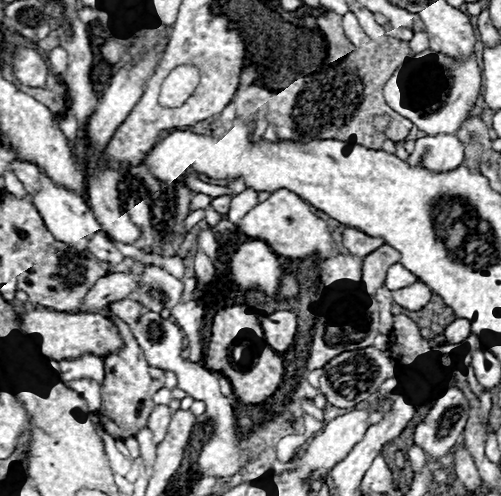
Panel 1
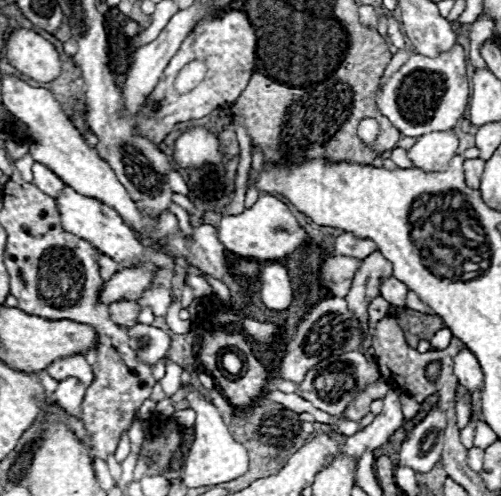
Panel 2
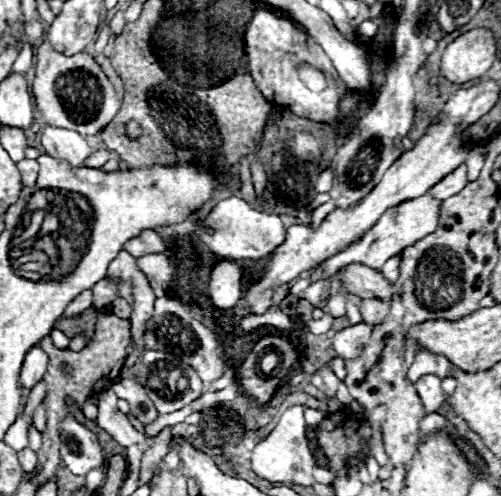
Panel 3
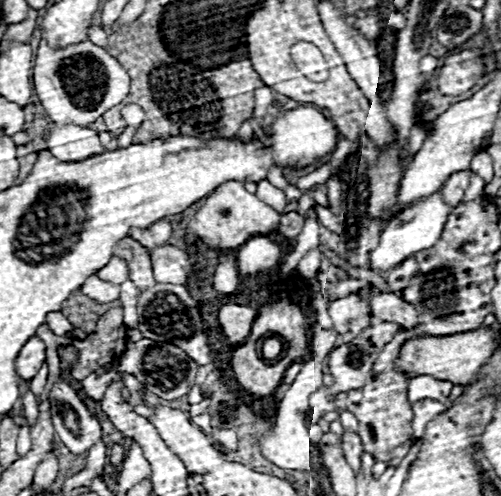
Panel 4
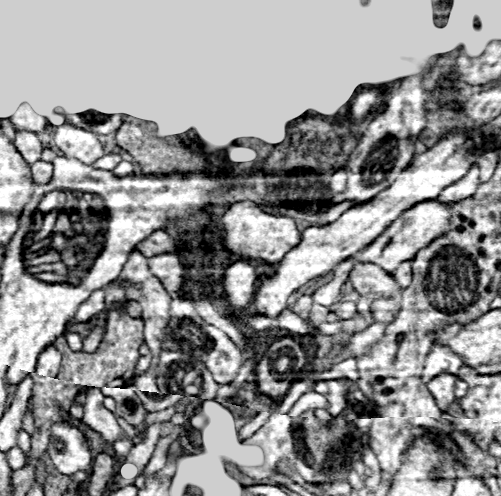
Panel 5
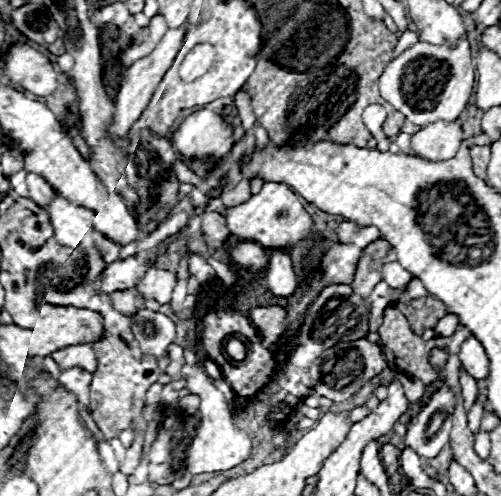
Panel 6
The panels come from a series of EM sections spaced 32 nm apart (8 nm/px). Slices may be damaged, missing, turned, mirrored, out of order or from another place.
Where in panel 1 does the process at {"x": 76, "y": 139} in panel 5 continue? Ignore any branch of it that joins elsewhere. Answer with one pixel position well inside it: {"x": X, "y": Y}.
{"x": 443, "y": 154}

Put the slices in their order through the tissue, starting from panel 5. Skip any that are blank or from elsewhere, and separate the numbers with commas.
5, 3, 2, 6, 4, 1

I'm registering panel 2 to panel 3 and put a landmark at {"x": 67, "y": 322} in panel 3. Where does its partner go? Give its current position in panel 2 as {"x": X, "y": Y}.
{"x": 433, "y": 322}

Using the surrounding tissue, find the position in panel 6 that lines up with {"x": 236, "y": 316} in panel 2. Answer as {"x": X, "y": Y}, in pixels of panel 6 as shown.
{"x": 241, "y": 302}

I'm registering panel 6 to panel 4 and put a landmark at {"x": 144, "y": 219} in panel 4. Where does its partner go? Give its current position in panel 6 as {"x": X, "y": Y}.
{"x": 362, "y": 221}

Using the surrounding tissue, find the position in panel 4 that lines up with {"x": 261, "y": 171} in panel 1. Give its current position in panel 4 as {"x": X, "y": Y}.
{"x": 253, "y": 163}

